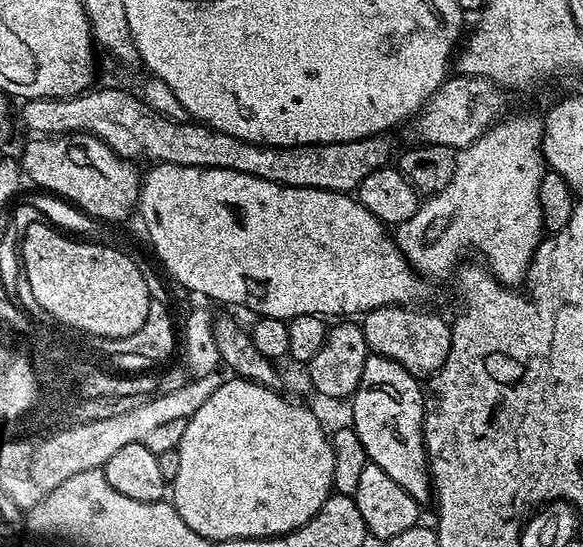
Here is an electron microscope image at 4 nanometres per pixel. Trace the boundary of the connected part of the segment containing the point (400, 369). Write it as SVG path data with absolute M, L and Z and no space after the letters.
M370 354L366 366L362 366L358 390L350 398L350 427L362 438L369 461L386 470L386 474L418 502L431 501L434 496L428 448L424 445L425 395L421 381L398 362Z

